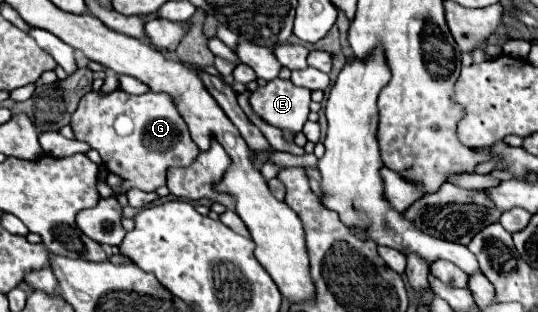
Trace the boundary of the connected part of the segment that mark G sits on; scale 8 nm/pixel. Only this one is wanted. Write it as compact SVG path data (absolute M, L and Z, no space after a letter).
M116 90L108 96L100 96L98 92L90 92L80 100L70 126L78 140L90 144L90 148L100 154L104 168L124 180L120 188L112 188L116 196L126 194L128 188L152 192L166 184L168 168L188 166L200 154L184 118L176 112L172 98L166 94L146 92L142 96L130 96Z

